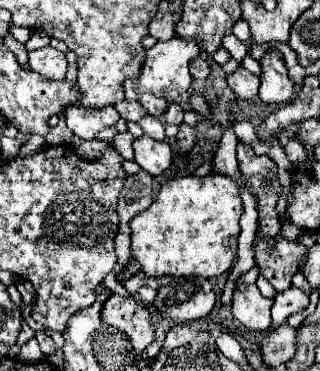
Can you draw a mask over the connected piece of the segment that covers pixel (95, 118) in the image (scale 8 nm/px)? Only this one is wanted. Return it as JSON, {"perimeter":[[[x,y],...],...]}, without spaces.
{"perimeter":[[[71,104],[65,110],[65,124],[69,126],[69,130],[83,138],[83,140],[93,140],[97,132],[101,132],[103,128],[115,126],[117,120],[121,116],[117,114],[117,110],[113,106],[105,106],[99,110],[93,108],[85,108],[81,104]]]}

